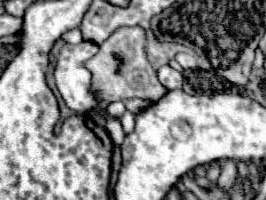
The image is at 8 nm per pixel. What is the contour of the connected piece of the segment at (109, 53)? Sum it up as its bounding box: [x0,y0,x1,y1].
[86,27,168,109]

